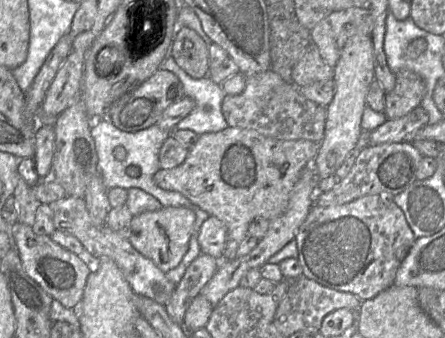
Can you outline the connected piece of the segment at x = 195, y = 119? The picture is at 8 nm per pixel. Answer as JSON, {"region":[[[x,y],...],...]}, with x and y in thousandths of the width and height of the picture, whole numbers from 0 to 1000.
{"region":[[[382,166],[371,175],[360,204],[389,213],[411,249],[416,284],[440,305],[436,325],[391,385],[429,385],[449,402],[515,376],[497,320],[508,284],[497,251],[481,246],[470,225],[452,234],[427,228]]]}

